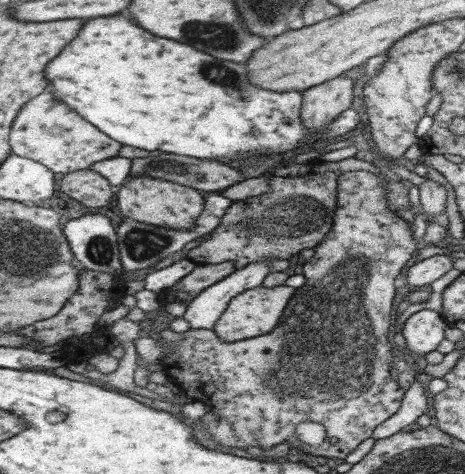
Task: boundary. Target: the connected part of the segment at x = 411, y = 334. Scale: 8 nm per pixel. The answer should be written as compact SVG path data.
M422 309L412 314L402 329L408 350L417 353L419 357L425 357L427 353L437 350L448 325L441 312Z

